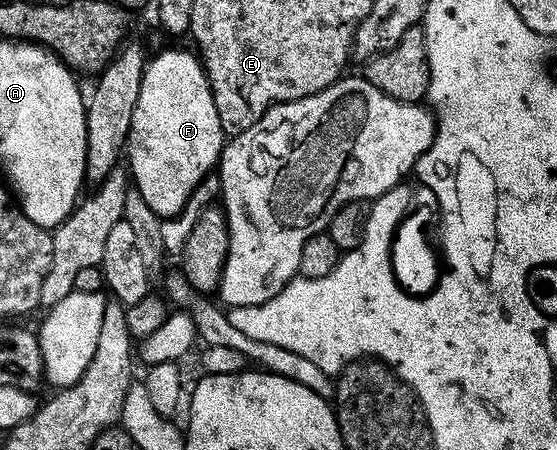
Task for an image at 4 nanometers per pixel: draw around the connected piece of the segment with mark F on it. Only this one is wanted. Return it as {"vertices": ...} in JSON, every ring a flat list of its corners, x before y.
{"vertices":[[171,49,168,53,157,54,156,57,154,54,148,60,147,70,144,71,143,78,141,79,141,95,137,95,137,108,133,111,133,123,127,136,125,161,128,161,126,164,129,166,130,180,133,182,134,188,141,191,141,199,145,199,145,203,149,203,149,207,153,207,153,211,157,216,164,219,178,217,179,212,184,209,187,201,193,195,195,188,218,166,219,156,223,153,225,144,225,134,221,127,221,119,217,115,217,103,213,99,211,84,207,81,207,72,203,70,202,60,194,52,191,53,186,53,183,49]]}

